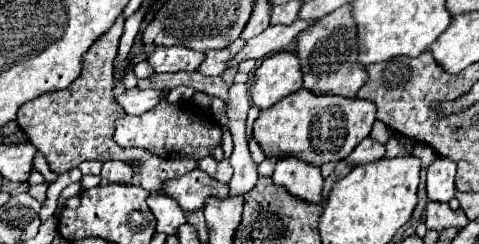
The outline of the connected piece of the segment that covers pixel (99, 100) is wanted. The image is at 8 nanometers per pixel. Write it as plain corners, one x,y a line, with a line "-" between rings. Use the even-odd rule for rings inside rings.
118,16
114,26
100,36
84,54
84,66
80,78
72,82
66,89
58,90
56,94
42,94
32,102
26,102
18,110
18,126
28,136
28,140
44,154
50,168
58,174
76,168
84,160
142,160
142,178
140,186
148,192
162,192
160,186
164,180
182,176
198,166
196,160
188,158
160,158
150,154
148,150
140,152
126,152
114,142
114,126
116,120
124,116
116,98
114,98
114,58
118,52
118,40
122,36
124,18

